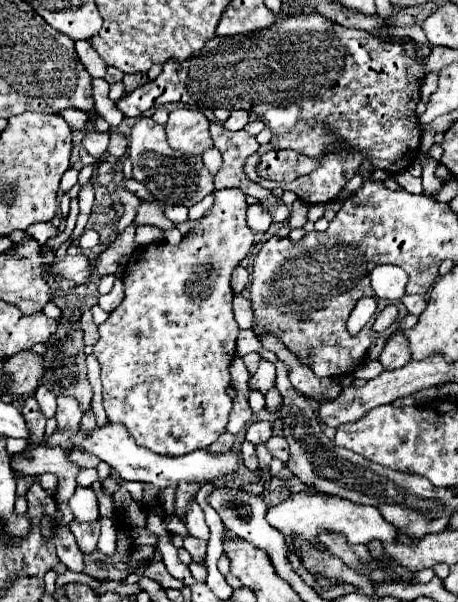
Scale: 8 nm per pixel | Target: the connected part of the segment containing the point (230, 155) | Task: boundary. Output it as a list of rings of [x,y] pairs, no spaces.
[[[217,121],[211,123],[211,139],[223,155],[223,167],[215,177],[215,189],[237,187],[245,195],[251,195],[251,197],[259,199],[263,205],[275,205],[277,203],[275,195],[269,189],[261,187],[259,183],[251,181],[243,173],[247,157],[251,157],[259,149],[257,139],[251,137],[243,129],[241,131],[229,131]]]

